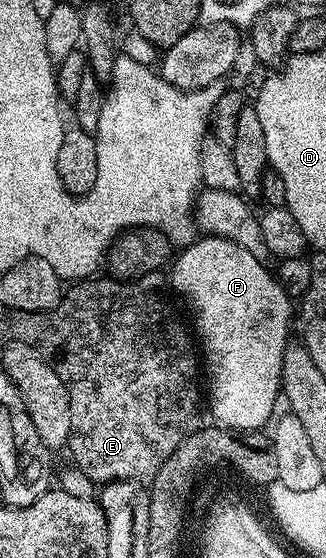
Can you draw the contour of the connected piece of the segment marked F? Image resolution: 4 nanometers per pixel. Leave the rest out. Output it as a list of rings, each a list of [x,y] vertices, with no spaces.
[[[201,237],[189,244],[172,260],[173,267],[173,287],[189,302],[189,307],[193,310],[193,323],[197,326],[196,338],[199,340],[199,351],[203,356],[203,371],[209,374],[209,391],[207,387],[207,403],[209,399],[209,407],[213,410],[213,415],[218,424],[222,428],[228,429],[234,433],[252,433],[261,429],[265,422],[270,422],[269,414],[273,411],[277,399],[279,403],[279,392],[281,391],[281,366],[283,365],[283,357],[285,356],[286,347],[290,346],[289,326],[295,323],[295,307],[291,304],[291,297],[281,287],[281,283],[277,280],[276,274],[272,270],[265,268],[266,264],[262,260],[257,259],[247,249],[243,249],[239,245],[235,245],[235,241],[230,239],[218,239],[216,237]]]

